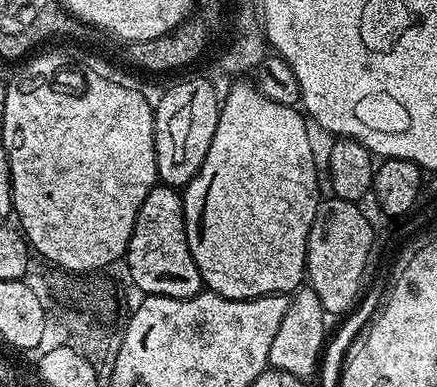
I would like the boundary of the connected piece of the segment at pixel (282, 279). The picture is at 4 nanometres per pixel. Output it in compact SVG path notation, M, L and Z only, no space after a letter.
M238 80L235 82L238 83L221 99L216 136L212 136L212 148L208 148L208 156L204 156L204 164L200 164L200 172L196 172L196 176L185 186L182 194L188 248L192 252L192 260L196 260L196 268L200 272L205 289L209 293L219 294L232 300L263 298L265 294L289 295L299 289L307 277L306 241L310 235L312 220L316 220L316 212L320 201L320 195L318 195L318 166L314 163L314 146L310 143L311 127L308 125L301 109L276 104L275 101L268 100L267 97L264 97L255 89L253 81Z

